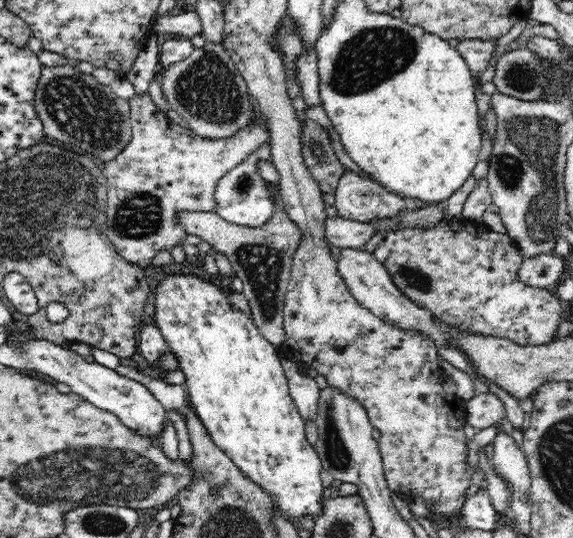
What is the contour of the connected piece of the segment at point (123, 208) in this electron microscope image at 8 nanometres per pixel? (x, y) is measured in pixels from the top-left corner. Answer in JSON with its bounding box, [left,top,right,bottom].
[102,94,269,268]

